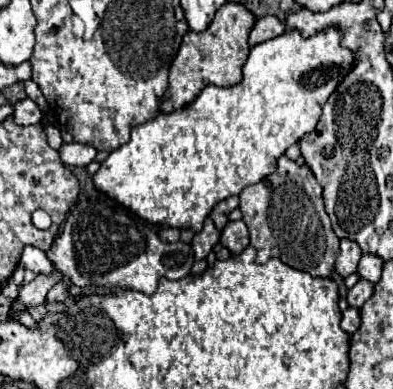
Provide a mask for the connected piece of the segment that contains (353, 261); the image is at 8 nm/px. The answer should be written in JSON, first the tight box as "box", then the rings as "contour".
{"box":[335,239,363,277],"contour":[[[341,239],[341,251],[339,251],[339,257],[335,261],[335,271],[341,275],[341,277],[349,277],[351,273],[357,271],[357,263],[361,259],[363,251],[359,249],[359,245],[351,239]]]}

